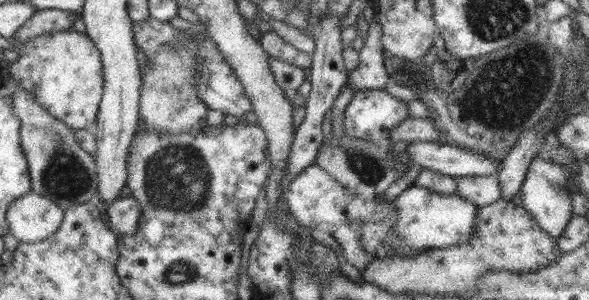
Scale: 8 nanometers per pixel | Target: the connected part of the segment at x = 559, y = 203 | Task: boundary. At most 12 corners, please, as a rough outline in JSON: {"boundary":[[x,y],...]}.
{"boundary":[[541,157],[529,164],[522,206],[554,240],[572,216],[568,174]]}

